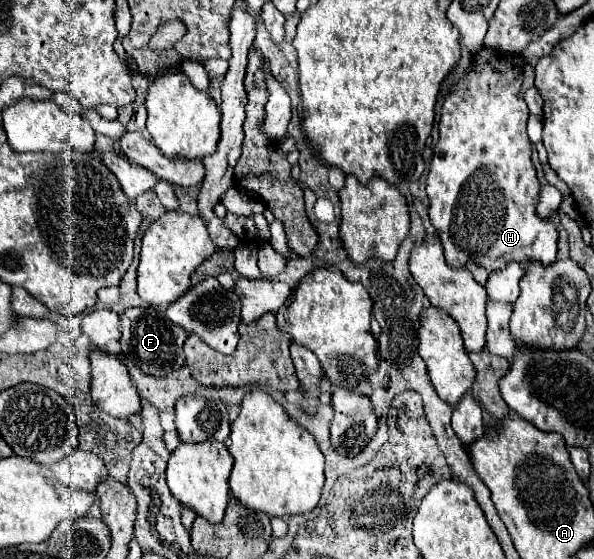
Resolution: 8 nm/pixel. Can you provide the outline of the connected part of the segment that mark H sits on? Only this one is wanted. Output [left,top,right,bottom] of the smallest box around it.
[426,48,556,272]

